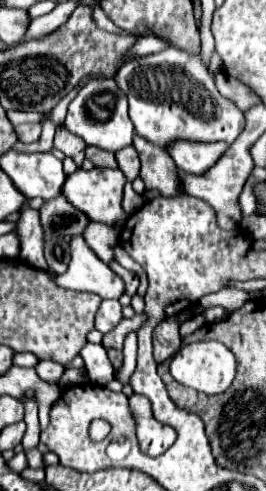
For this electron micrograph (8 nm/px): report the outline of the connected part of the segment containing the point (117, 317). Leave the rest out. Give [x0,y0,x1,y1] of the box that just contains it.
[95,300,122,335]

